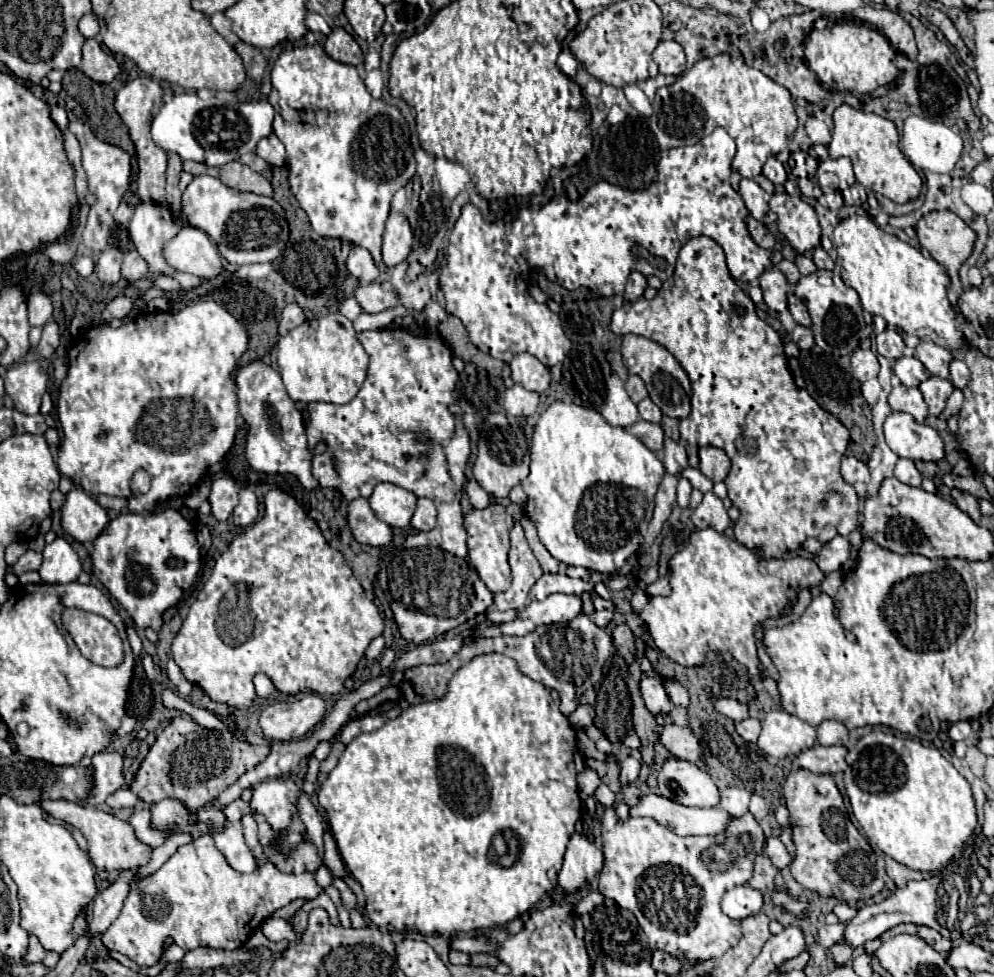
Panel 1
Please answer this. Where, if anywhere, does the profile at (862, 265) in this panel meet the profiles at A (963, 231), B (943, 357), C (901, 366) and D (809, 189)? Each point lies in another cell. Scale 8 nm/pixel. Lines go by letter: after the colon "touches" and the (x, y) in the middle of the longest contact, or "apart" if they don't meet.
A: touches (945, 274)
B: touches (936, 343)
C: apart
D: apart

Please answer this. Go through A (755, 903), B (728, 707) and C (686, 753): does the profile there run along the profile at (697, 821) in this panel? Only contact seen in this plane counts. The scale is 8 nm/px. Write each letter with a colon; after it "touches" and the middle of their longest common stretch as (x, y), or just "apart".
A: apart
B: apart
C: apart

